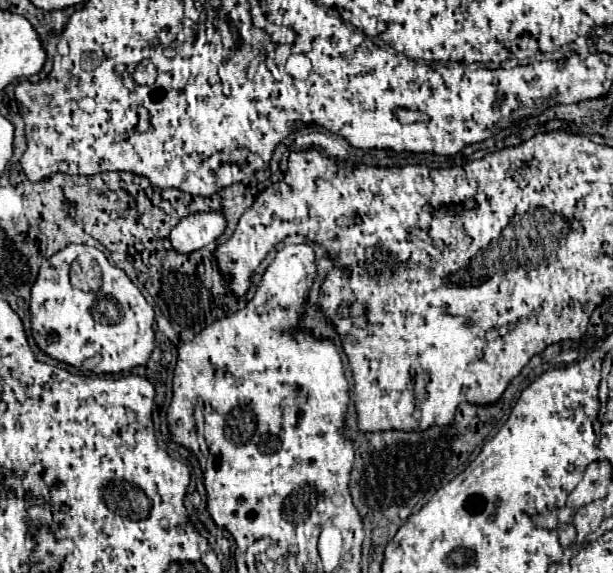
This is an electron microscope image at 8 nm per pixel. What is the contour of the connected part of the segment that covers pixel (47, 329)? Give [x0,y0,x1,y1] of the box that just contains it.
[31,245,155,373]

